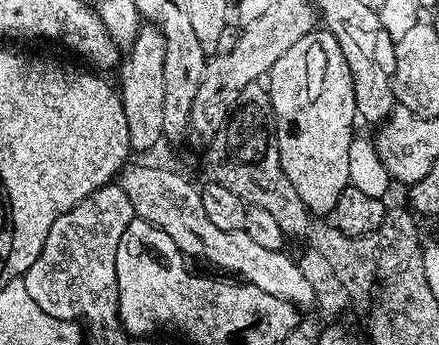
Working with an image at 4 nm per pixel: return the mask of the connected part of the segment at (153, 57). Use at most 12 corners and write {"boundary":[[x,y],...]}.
{"boundary":[[138,28],[120,66],[129,148],[163,141],[163,35]]}

